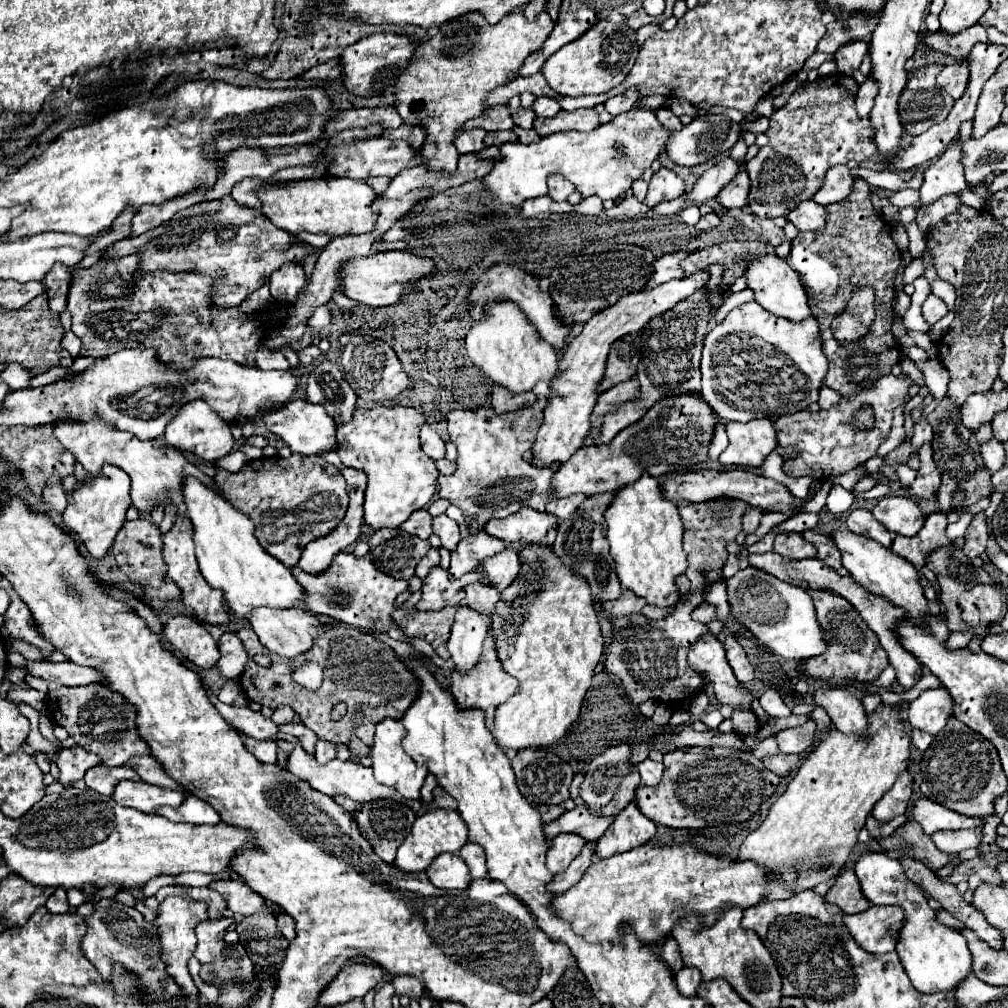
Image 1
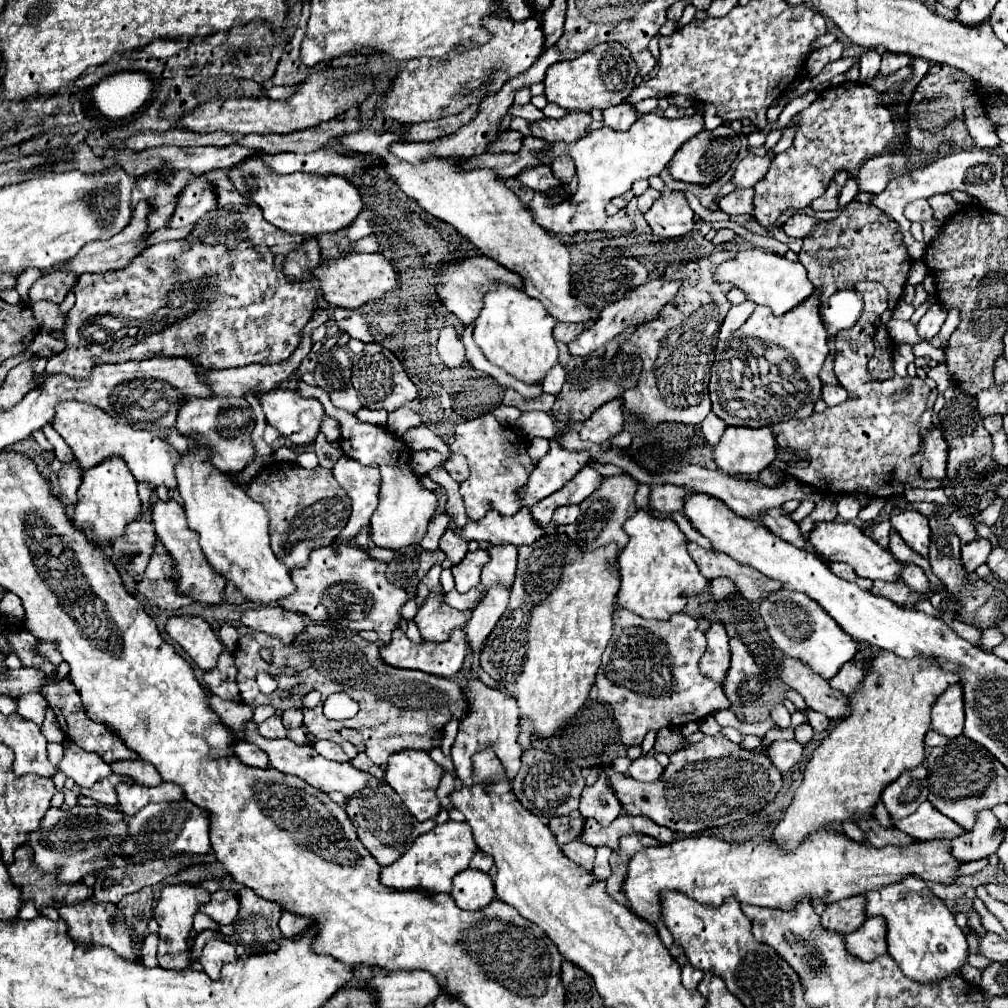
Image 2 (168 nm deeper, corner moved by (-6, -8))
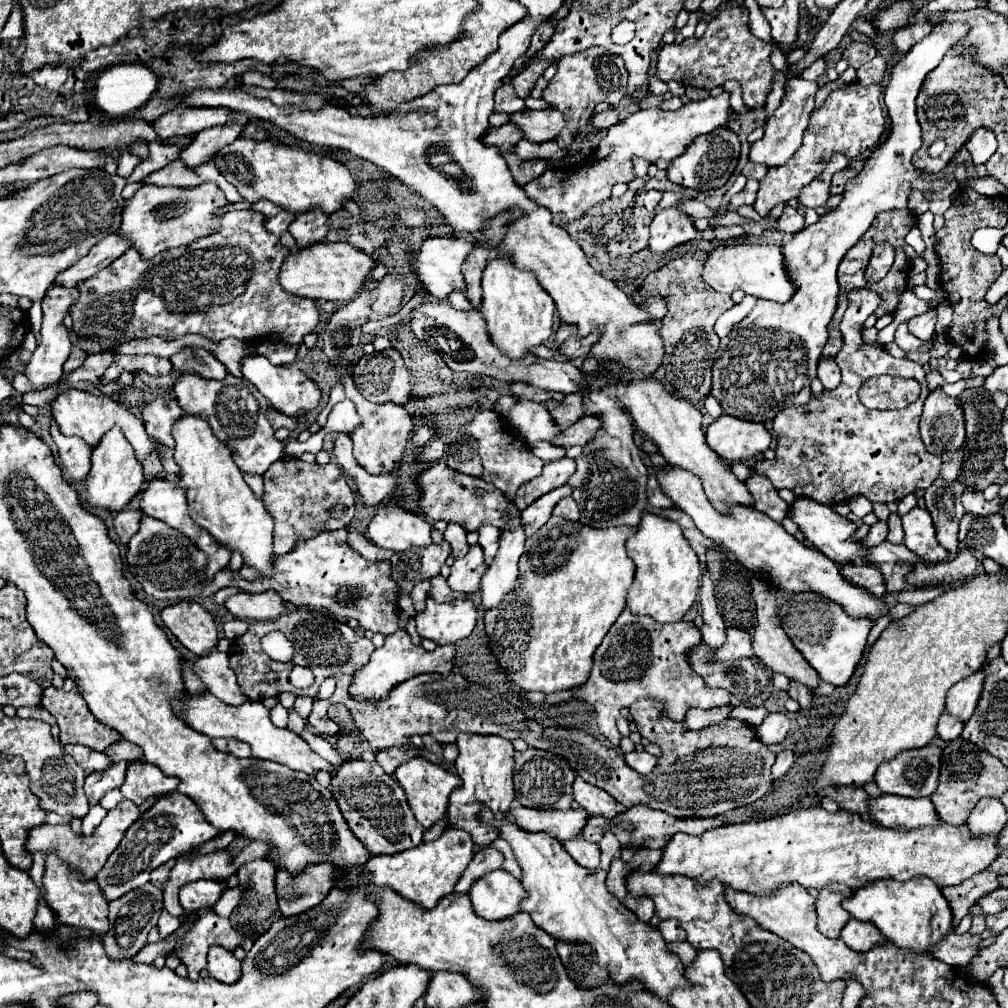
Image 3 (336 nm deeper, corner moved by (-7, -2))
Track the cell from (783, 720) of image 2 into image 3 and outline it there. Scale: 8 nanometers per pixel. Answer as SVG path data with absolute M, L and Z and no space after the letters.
M771 713L759 727L757 735L765 745L779 745L785 741L789 731L789 719L783 713Z

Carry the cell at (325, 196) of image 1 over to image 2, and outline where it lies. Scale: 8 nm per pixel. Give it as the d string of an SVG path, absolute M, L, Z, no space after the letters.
M254 155L252 159L236 165L230 171L234 187L248 195L264 211L264 219L290 235L318 237L322 233L334 233L346 229L362 211L364 201L356 185L338 175L276 175Z

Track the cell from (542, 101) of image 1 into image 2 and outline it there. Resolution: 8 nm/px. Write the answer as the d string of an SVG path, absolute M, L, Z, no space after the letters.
M526 103L526 105L522 105L522 107L510 107L508 111L510 111L514 117L522 117L522 119L526 119L526 121L530 121L530 123L540 121L540 119L546 117L546 115L544 115L540 109L536 109L532 103Z

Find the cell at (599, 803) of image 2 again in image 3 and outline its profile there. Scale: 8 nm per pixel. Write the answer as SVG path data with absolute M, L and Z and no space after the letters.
M577 775L577 781L573 783L573 797L575 797L575 801L577 801L585 811L589 811L591 815L601 815L601 817L613 819L613 817L617 817L619 813L625 813L625 805L617 803L617 801L615 801L609 793L605 793L603 789L593 787L591 783L583 781L579 775Z

